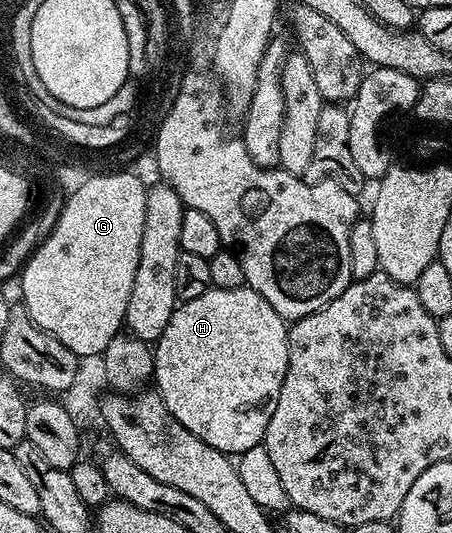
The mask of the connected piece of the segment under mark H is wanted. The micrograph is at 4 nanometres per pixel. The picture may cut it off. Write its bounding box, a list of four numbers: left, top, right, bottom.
[152,286,288,457]

